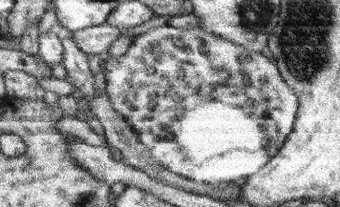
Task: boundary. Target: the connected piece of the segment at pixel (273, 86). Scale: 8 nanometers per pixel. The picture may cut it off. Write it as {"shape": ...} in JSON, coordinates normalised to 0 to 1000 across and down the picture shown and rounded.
{"shape":[[[500,126],[441,140],[432,159],[406,174],[371,266],[347,280],[318,271],[303,309],[315,401],[312,444],[324,464],[338,531],[382,594],[400,643],[409,643],[415,686],[441,720],[459,778],[553,865],[588,884],[650,889],[694,874],[706,855],[732,860],[785,802],[788,783],[832,725],[835,691],[847,681],[847,652],[865,633],[865,585],[876,565],[876,459],[847,411],[847,391],[835,386],[829,343],[812,324],[809,290],[800,280],[794,295],[788,275],[776,275],[765,256],[724,242],[724,232],[694,217],[671,188],[629,174],[588,130],[565,135],[556,150]]]}

